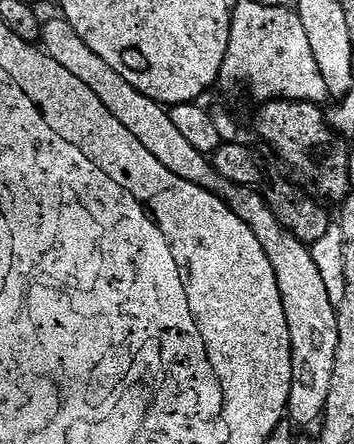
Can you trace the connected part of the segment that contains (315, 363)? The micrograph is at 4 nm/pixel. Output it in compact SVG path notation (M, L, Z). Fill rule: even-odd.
M56 18L42 25L41 28L41 47L53 62L58 62L69 70L177 178L185 182L193 182L205 190L209 190L214 196L219 196L231 207L233 214L249 226L249 230L255 235L255 243L261 249L265 250L265 258L273 266L273 274L277 274L277 286L281 290L281 302L285 306L285 318L289 322L289 338L291 339L291 361L293 362L293 378L291 379L291 389L289 390L289 402L287 403L286 415L290 417L296 425L311 424L320 419L323 415L325 398L329 398L329 390L333 382L333 362L336 354L336 332L337 318L335 313L337 305L329 298L329 292L325 290L325 282L321 279L321 274L317 271L317 264L313 262L311 250L308 245L302 244L273 214L273 210L267 205L264 193L256 190L254 187L240 188L237 184L230 184L217 170L212 166L210 159L204 153L198 152L195 147L181 135L177 126L173 126L173 118L170 111L164 105L158 104L156 100L150 100L145 94L141 94L117 70L105 62L105 58L97 58L85 42L69 26L69 22L62 18Z

